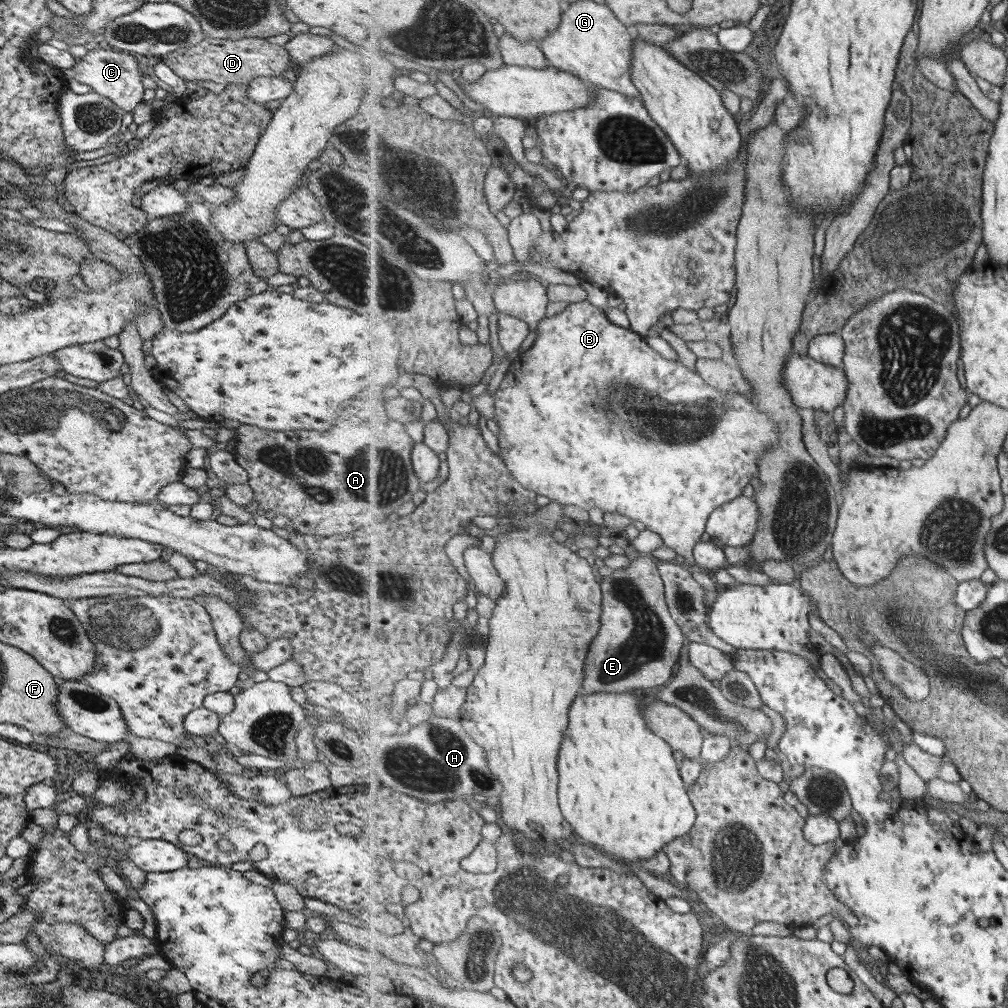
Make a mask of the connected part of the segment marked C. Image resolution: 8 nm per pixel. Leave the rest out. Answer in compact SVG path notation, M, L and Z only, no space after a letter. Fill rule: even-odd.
M99 42L87 47L86 54L64 73L66 78L71 76L77 82L87 84L95 94L104 96L124 113L132 111L140 103L144 91L143 85L141 85L142 74L133 55L112 50Z

